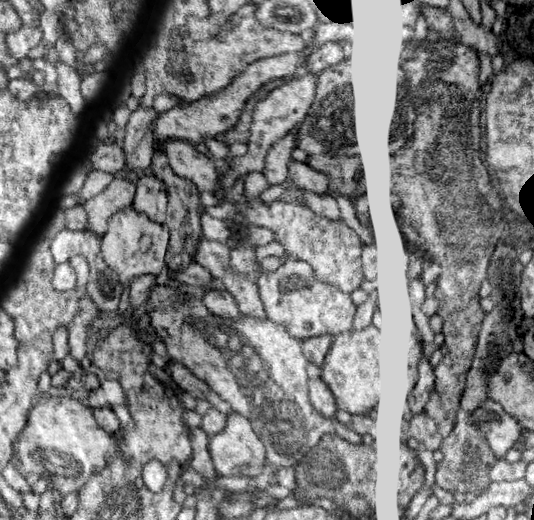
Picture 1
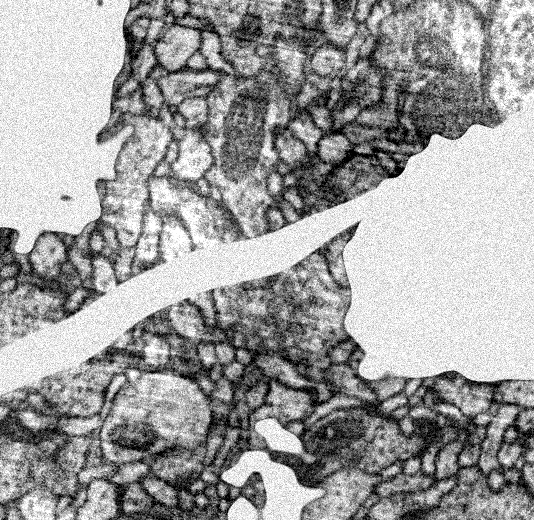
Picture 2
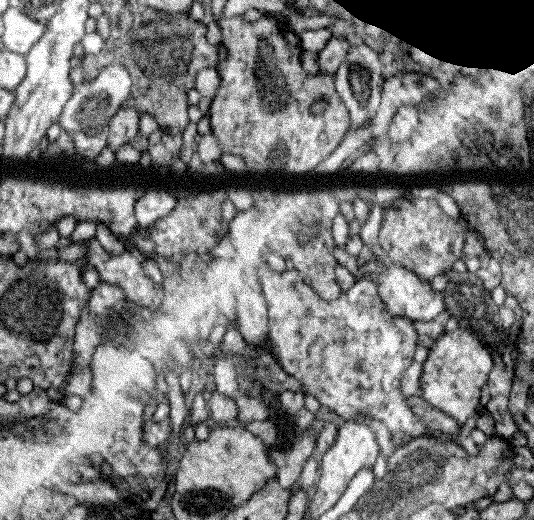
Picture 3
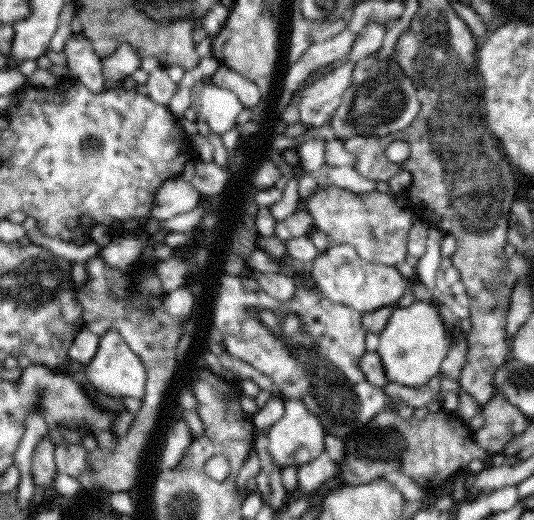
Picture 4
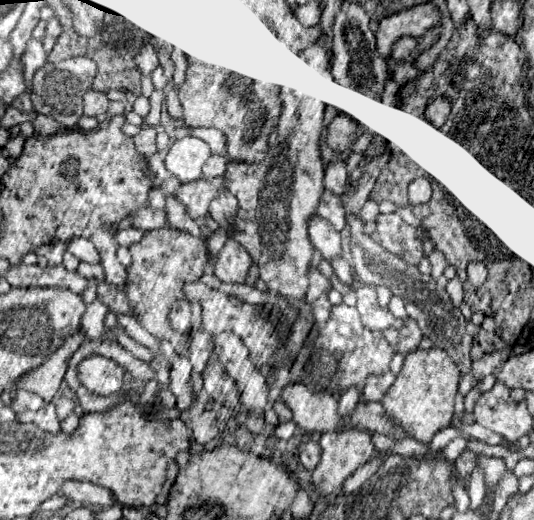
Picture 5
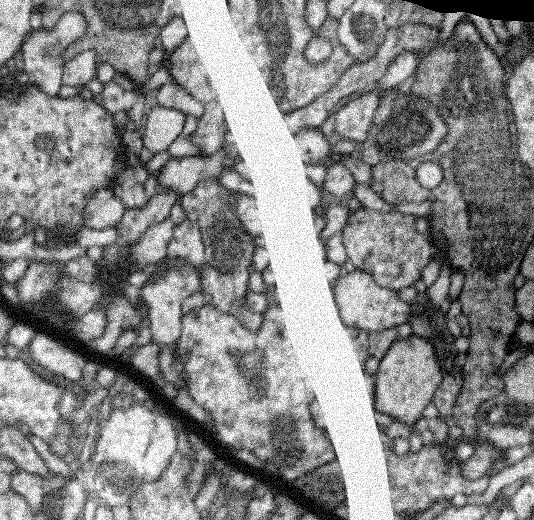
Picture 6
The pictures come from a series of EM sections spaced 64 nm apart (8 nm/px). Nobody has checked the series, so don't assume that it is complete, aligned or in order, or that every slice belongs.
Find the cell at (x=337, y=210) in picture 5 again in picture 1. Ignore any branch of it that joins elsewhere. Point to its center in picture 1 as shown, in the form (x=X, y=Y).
(x=276, y=166)

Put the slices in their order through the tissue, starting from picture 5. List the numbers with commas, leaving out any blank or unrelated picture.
5, 2, 3, 6, 4, 1

